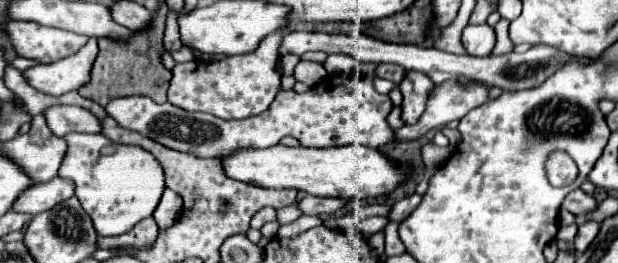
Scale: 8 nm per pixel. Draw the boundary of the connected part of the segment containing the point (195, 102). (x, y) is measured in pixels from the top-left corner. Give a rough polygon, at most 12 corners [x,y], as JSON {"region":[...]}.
{"region":[[282,33],[250,55],[178,63],[168,101],[222,119],[264,113],[280,91]]}

